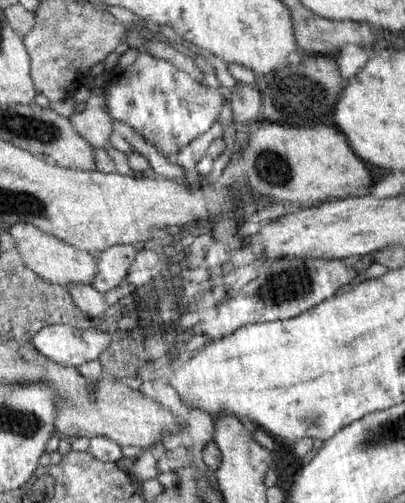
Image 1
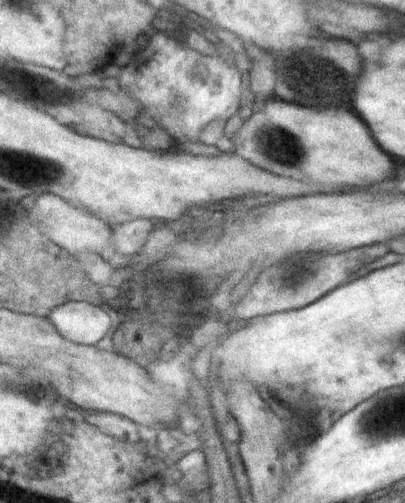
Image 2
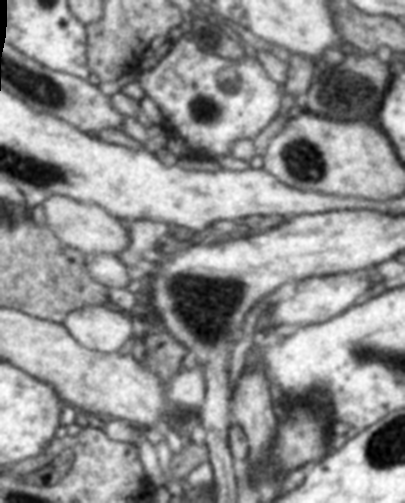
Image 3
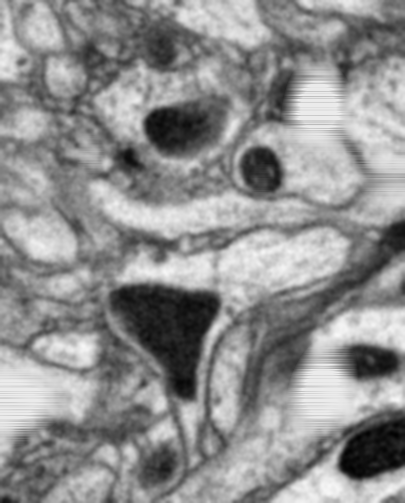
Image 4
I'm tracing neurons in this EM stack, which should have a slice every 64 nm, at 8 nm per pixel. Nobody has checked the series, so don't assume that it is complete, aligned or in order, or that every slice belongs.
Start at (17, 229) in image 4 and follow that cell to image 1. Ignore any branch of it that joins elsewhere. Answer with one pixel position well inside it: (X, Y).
(55, 261)

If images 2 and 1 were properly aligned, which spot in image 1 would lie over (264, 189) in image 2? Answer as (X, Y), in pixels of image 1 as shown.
(249, 211)

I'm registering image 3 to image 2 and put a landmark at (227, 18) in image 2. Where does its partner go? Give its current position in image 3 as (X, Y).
(263, 28)

